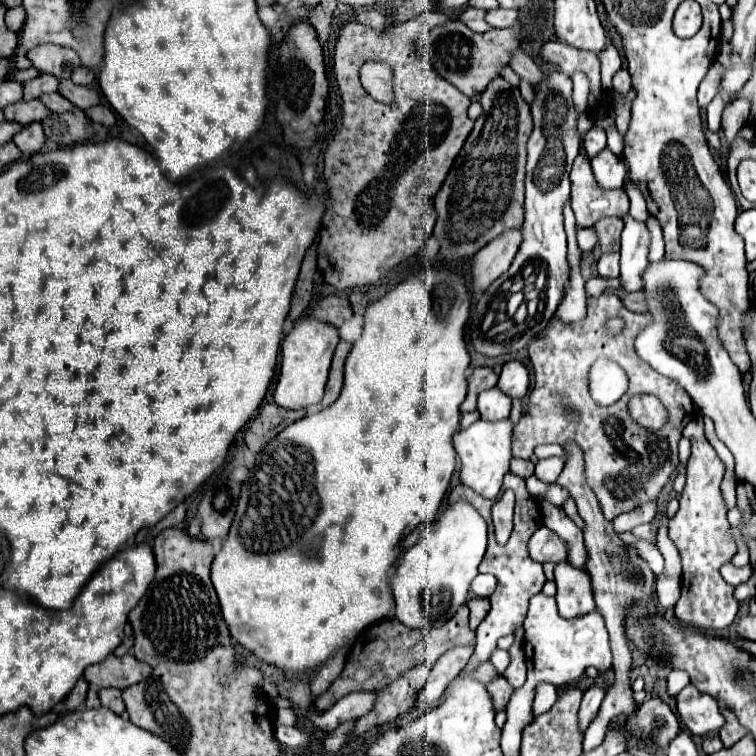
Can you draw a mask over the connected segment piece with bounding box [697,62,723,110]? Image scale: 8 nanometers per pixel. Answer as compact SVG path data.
M713 62L707 76L705 76L698 88L697 102L700 110L705 110L709 102L717 95L721 74L723 74L723 66L719 62Z

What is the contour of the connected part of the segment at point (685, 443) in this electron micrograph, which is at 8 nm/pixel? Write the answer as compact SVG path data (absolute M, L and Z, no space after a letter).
M681 440L679 442L679 472L683 474L685 472L685 464L687 464L687 458L689 458L689 452L691 452L691 444L689 444L689 440Z

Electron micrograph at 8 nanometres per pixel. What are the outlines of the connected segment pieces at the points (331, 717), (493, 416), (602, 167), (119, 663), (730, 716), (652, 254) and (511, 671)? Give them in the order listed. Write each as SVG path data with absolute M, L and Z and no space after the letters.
M351 692L343 696L339 702L335 702L335 706L325 710L323 714L309 712L309 718L323 732L333 732L341 722L355 720L367 714L373 708L375 698L375 692Z
M497 386L479 394L479 408L481 418L485 420L503 420L511 412L511 398L505 396Z
M605 148L595 158L591 158L591 168L599 188L603 190L623 188L627 178L627 168L625 168L625 162L619 156L615 156L611 150Z
M125 654L123 658L109 656L103 662L91 664L85 670L85 680L89 682L89 692L87 692L87 708L97 708L99 706L99 696L97 692L101 688L127 688L151 674L151 668L143 662L139 662L133 654Z
M719 702L719 710L725 716L725 724L723 724L719 736L721 736L723 744L725 744L725 748L731 748L735 742L739 742L747 734L747 728L739 724L739 720L735 718L735 714L723 702Z
M649 216L647 218L647 228L651 232L651 248L649 248L649 260L655 262L655 260L661 260L665 250L663 250L663 232L661 232L661 226L657 222L657 218Z
M517 628L515 630L515 642L513 646L509 648L509 654L511 654L511 664L509 668L505 670L505 678L507 682L513 686L513 688L521 688L525 684L525 656L523 656L523 648L521 648L521 642L523 642L523 628Z

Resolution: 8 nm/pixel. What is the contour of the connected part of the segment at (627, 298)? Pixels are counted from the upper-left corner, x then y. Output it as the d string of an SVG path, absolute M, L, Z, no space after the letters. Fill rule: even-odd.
M631 292L631 294L623 294L623 298L621 298L621 302L627 306L627 310L631 310L631 312L643 312L643 306L645 306L645 302L643 302L643 296L641 296L643 292Z

